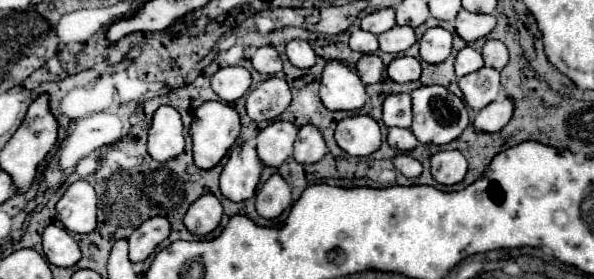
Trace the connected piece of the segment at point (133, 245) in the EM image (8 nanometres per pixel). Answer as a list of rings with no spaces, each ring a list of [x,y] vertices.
[[[163,216],[149,218],[129,236],[129,260],[141,262],[145,260],[157,244],[161,244],[171,232],[171,224]]]

